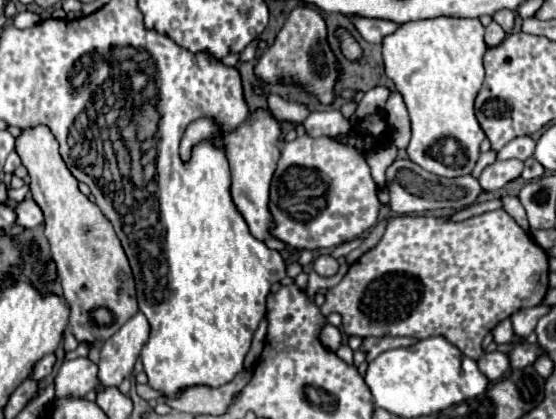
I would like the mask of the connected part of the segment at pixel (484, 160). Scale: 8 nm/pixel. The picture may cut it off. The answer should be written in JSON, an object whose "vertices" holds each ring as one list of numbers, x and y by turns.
{"vertices":[[489,150,489,152,481,154,481,156,479,156,479,160,477,160,477,164,475,164,475,168,473,168,473,172,471,172,471,176,473,176,473,178,477,178,477,176,483,172,483,168,487,168,489,164,493,164,495,160,497,160,497,154,495,154,493,150]]}

